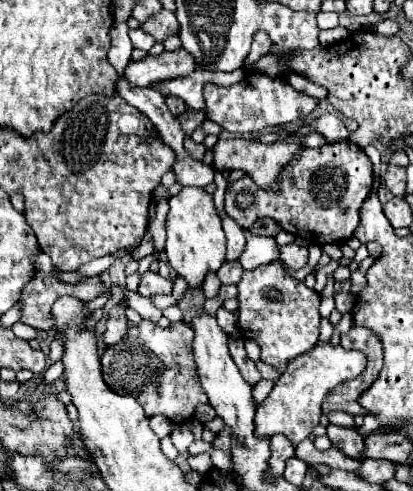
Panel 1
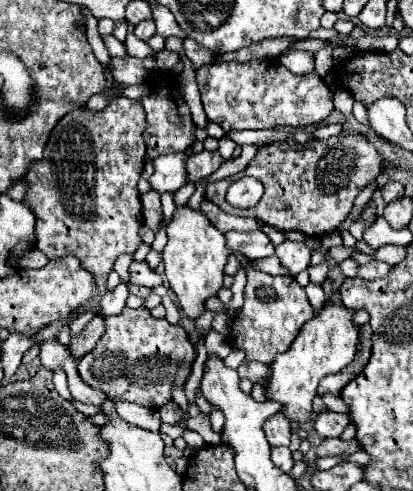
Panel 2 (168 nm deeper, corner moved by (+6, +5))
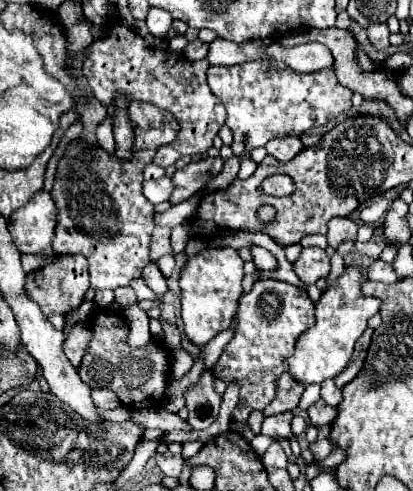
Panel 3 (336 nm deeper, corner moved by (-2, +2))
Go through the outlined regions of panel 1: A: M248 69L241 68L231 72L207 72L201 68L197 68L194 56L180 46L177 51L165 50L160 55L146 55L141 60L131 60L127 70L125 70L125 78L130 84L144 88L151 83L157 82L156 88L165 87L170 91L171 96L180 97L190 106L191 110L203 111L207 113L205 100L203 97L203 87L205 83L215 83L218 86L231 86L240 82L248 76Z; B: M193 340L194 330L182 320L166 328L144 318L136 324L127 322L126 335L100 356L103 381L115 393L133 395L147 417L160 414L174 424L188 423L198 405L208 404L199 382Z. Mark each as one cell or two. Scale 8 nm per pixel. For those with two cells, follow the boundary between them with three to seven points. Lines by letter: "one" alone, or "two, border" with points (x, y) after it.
A: two, border (196, 69), (185, 77), (166, 79), (158, 83)
B: one

